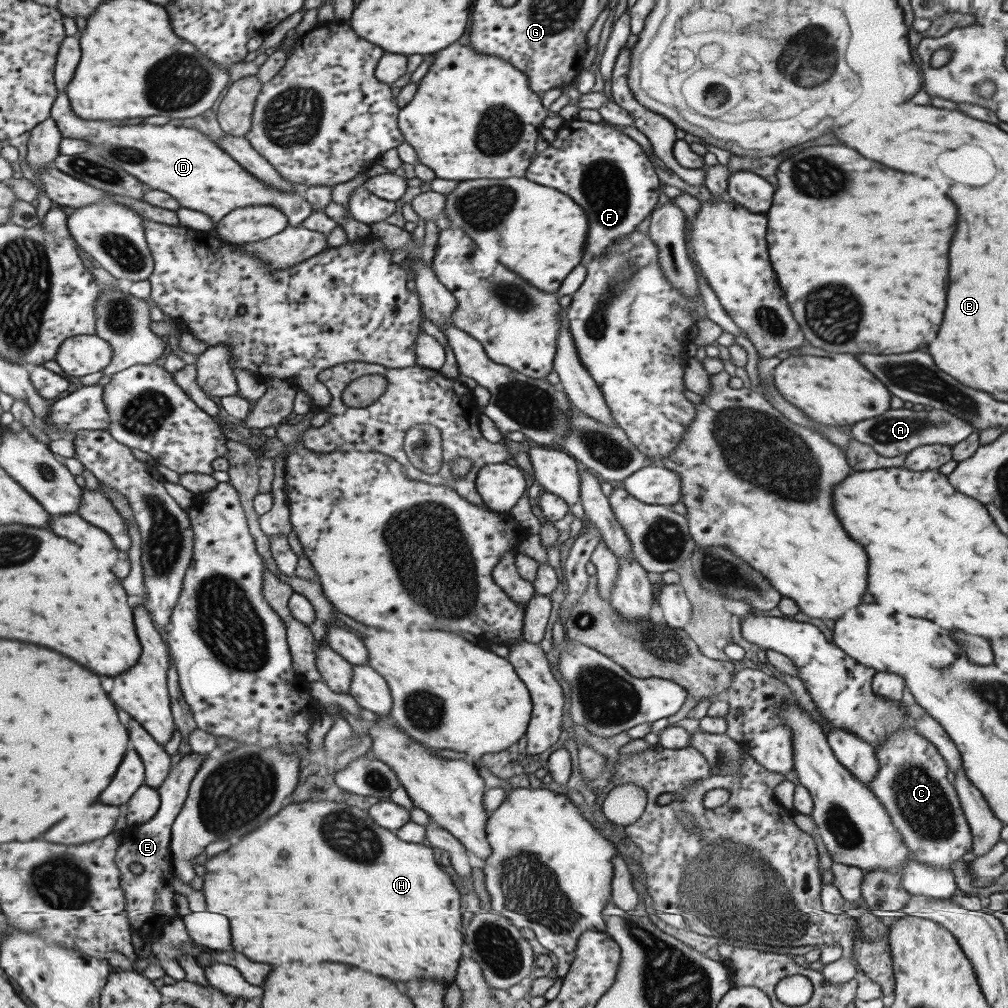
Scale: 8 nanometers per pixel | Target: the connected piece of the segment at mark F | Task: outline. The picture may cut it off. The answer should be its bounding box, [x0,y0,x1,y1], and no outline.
[523,118,659,256]

